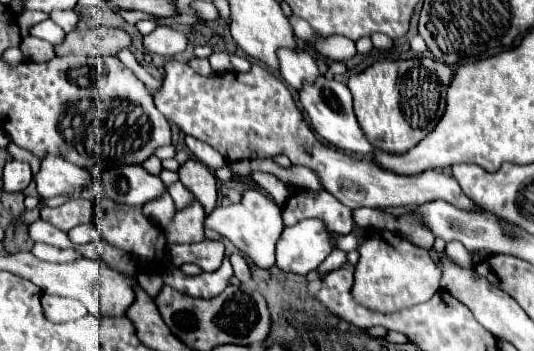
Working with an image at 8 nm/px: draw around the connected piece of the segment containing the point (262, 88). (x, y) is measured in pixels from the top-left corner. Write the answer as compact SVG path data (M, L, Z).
M169 60L169 62L165 62L165 72L167 72L167 76L163 80L163 86L153 94L157 110L161 114L165 114L165 118L169 122L177 124L185 134L213 146L225 160L235 162L235 160L253 160L253 158L285 154L291 160L291 164L299 164L299 166L313 170L317 174L321 186L327 192L333 192L349 208L363 208L363 206L391 208L391 206L407 206L407 204L425 204L425 202L433 202L433 200L447 200L465 210L475 208L473 200L469 200L463 194L457 180L449 174L443 174L439 170L425 170L425 172L413 174L413 176L393 174L391 170L385 170L383 166L379 166L373 160L367 160L367 158L355 160L355 158L347 156L345 152L323 144L311 130L309 122L305 120L305 116L303 116L301 108L297 106L289 88L277 76L267 72L267 68L263 68L259 64L253 64L251 70L245 74L223 72L223 74L213 74L213 76L201 76L187 64Z

